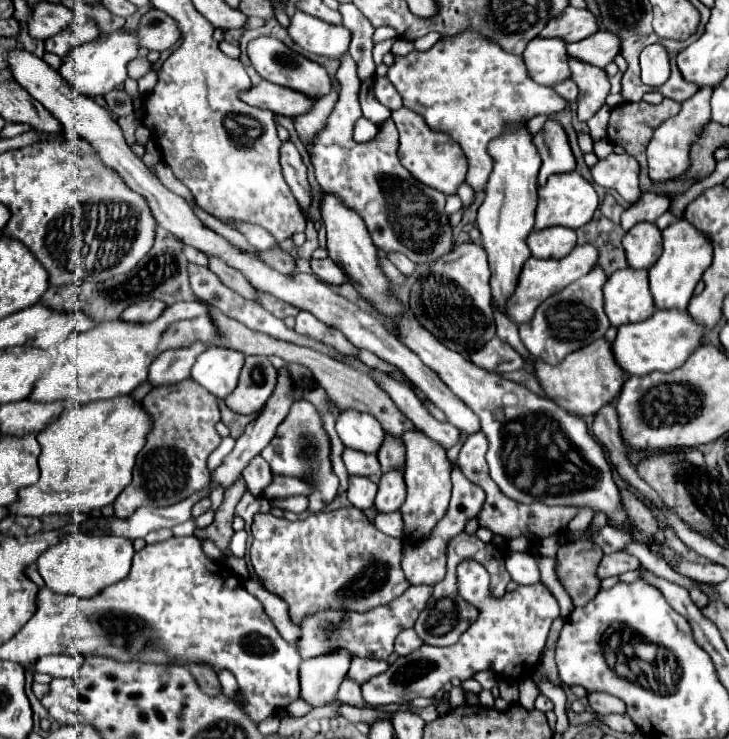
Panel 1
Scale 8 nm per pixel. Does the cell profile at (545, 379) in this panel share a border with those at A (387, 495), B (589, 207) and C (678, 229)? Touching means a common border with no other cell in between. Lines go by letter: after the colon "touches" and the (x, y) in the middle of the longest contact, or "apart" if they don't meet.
A: apart
B: apart
C: apart

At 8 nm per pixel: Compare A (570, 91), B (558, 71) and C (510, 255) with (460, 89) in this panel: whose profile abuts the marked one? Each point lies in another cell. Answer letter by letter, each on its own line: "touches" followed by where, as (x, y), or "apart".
A: touches (558, 94)
B: touches (530, 76)
C: touches (491, 155)

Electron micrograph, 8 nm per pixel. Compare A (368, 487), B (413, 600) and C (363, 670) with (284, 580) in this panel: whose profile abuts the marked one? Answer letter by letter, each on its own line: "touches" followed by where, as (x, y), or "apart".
A: touches (357, 507)
B: touches (355, 611)
C: apart

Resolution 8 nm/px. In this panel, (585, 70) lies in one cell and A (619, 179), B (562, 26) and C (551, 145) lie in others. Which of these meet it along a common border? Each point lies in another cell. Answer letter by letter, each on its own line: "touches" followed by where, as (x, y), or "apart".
A: apart
B: apart
C: apart

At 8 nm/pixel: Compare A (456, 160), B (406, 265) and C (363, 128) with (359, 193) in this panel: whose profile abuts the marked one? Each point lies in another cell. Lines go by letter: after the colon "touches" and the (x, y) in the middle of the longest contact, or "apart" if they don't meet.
A: touches (405, 167)
B: touches (404, 255)
C: touches (365, 141)

